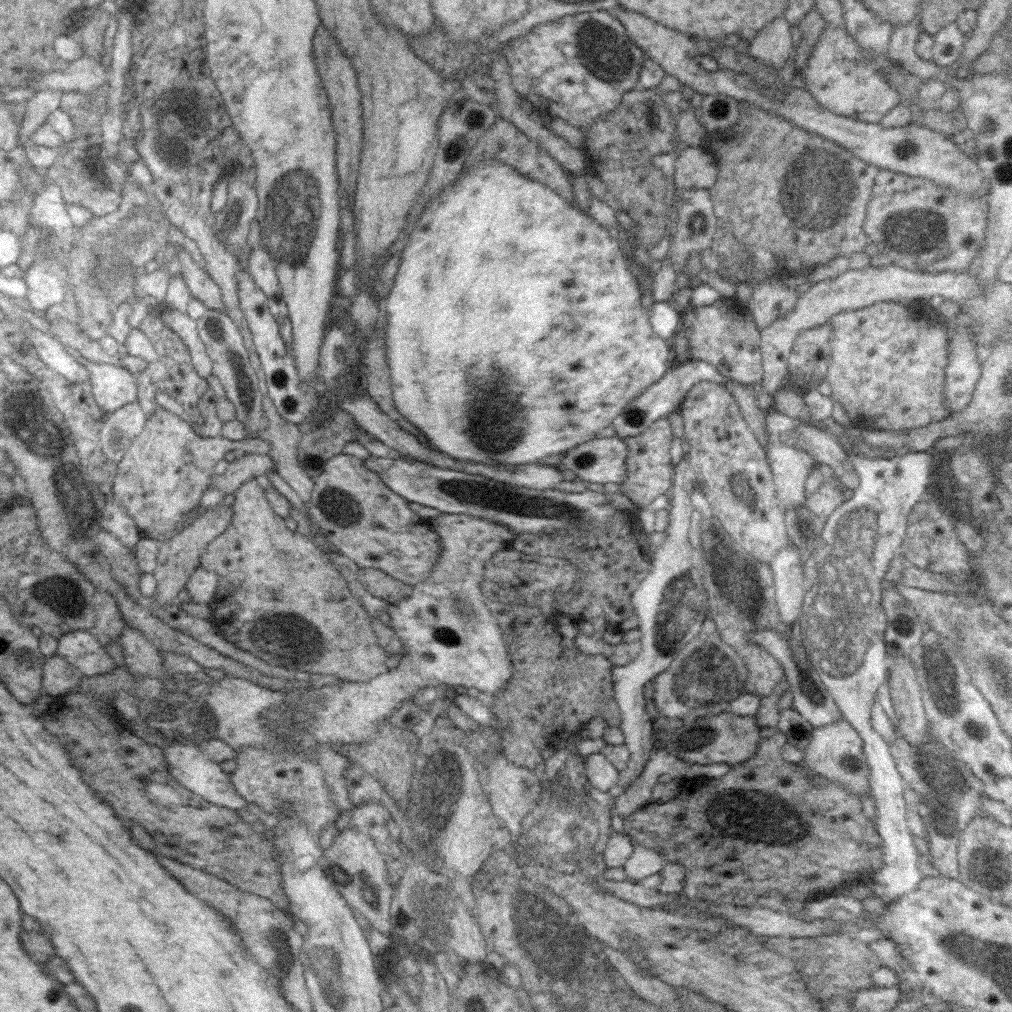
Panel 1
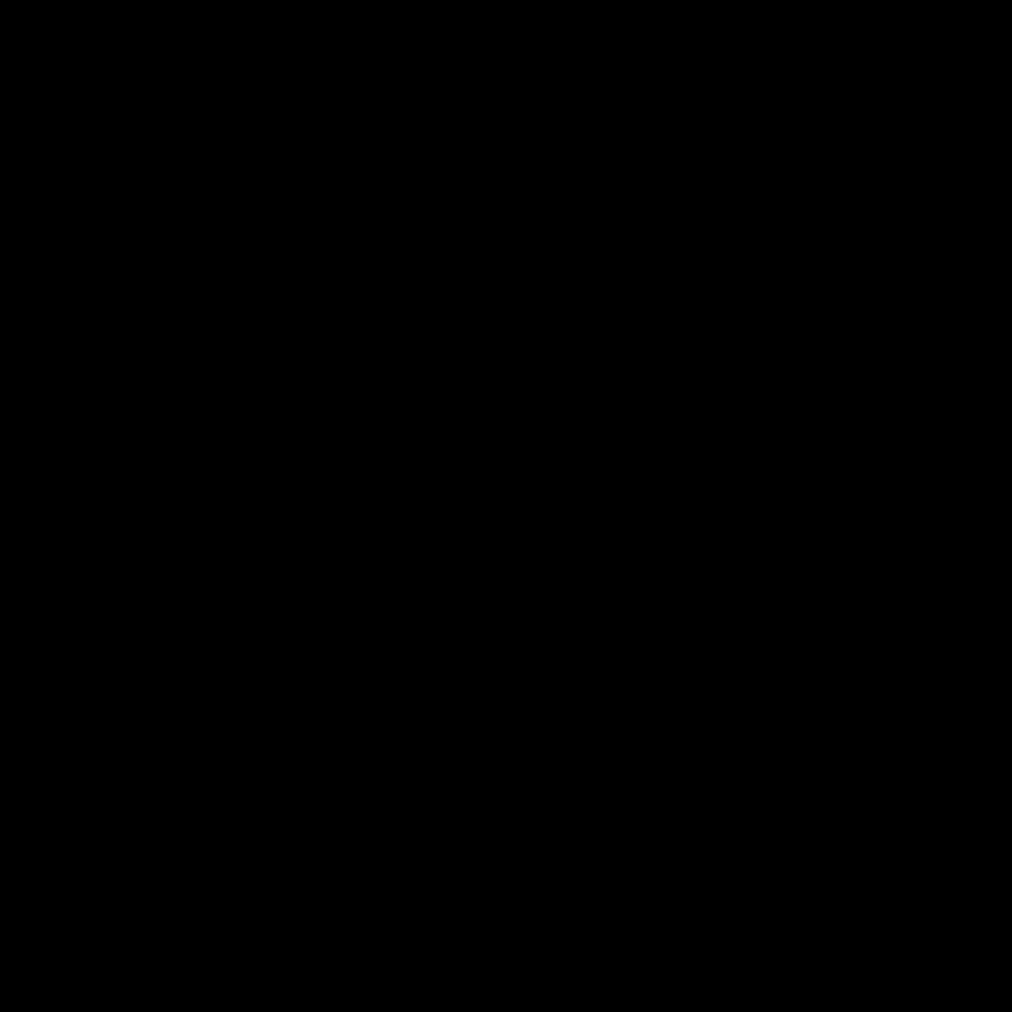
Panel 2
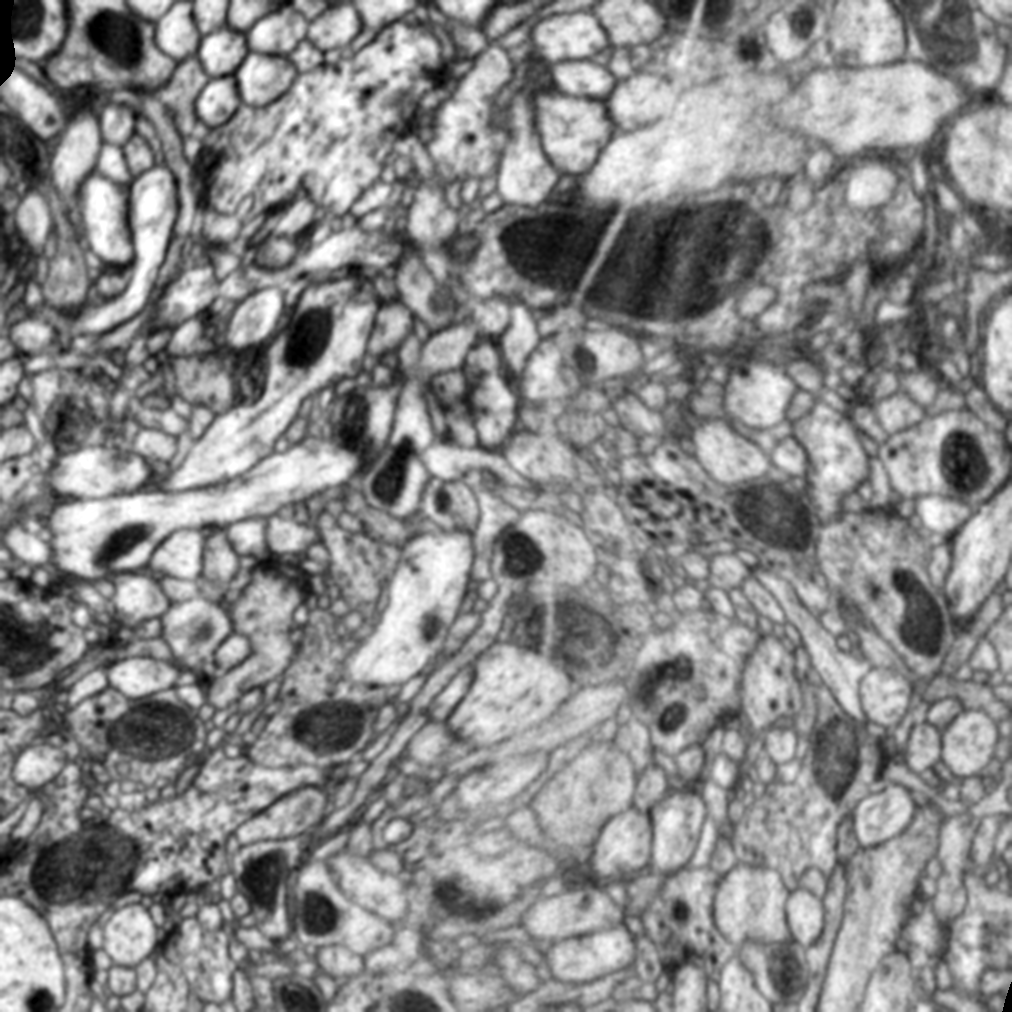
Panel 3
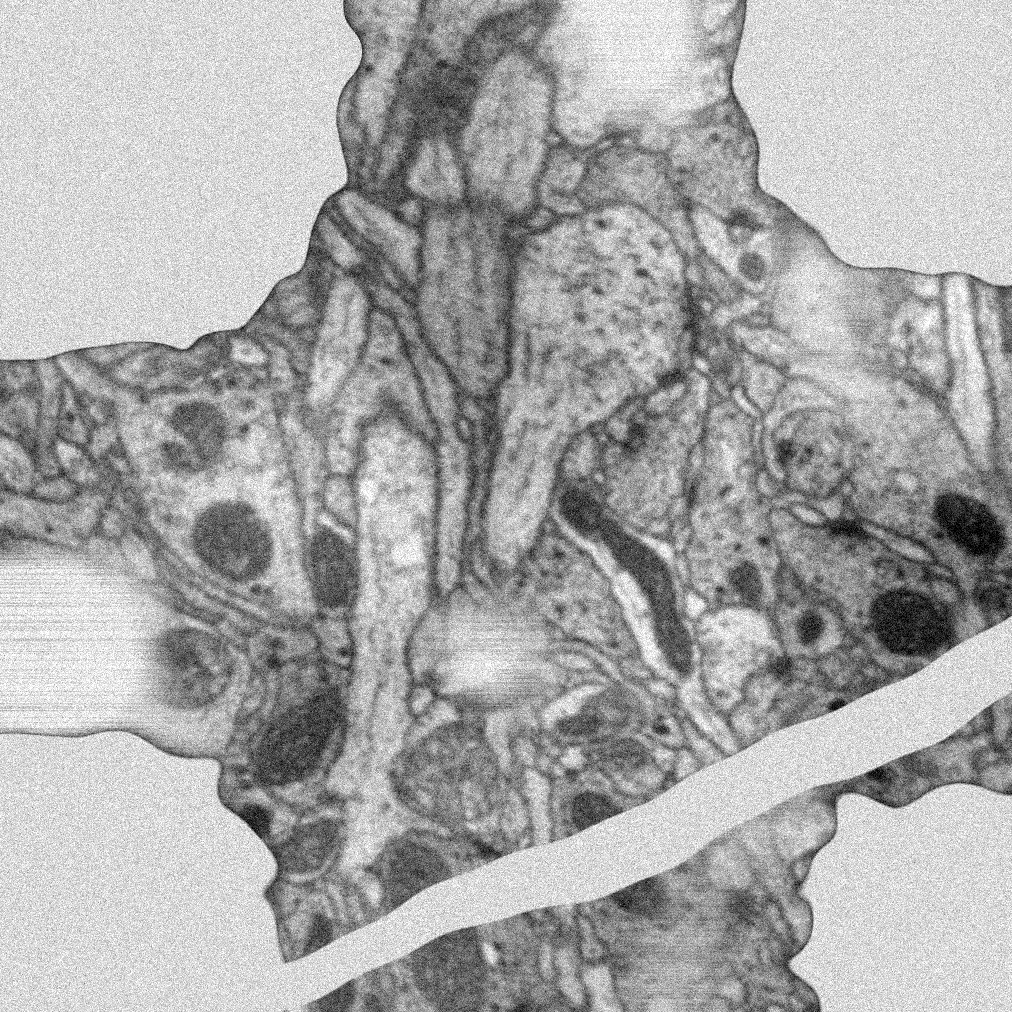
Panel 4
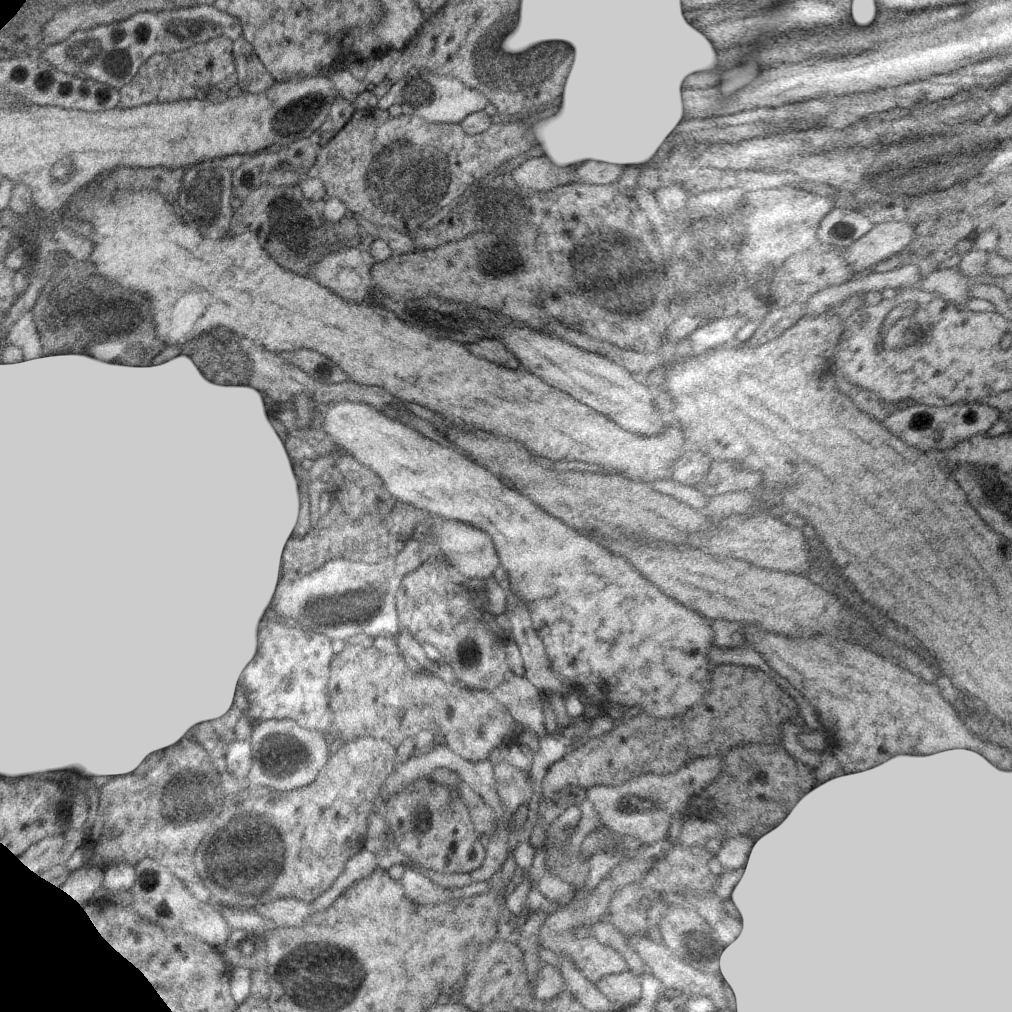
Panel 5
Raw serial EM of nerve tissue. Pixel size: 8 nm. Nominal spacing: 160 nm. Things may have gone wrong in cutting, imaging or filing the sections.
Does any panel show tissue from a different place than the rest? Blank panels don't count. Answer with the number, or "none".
3

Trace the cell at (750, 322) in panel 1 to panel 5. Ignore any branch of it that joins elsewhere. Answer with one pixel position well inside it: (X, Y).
(513, 786)

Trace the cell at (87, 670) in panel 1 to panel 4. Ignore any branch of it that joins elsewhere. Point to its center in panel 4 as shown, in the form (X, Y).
(13, 462)

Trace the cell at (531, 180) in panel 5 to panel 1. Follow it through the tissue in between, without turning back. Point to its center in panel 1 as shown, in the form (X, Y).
(451, 639)

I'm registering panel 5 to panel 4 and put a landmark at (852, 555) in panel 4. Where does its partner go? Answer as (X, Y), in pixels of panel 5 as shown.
(325, 837)

